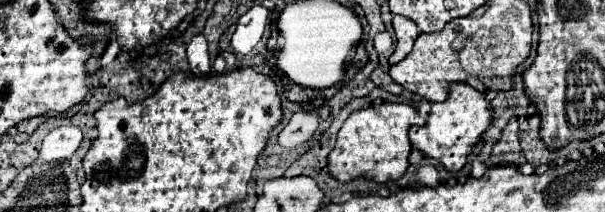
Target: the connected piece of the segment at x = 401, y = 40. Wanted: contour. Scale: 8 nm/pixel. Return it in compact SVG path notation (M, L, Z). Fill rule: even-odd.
M394 16L392 24L394 24L394 32L396 32L396 50L388 58L388 62L398 64L400 60L404 60L410 54L420 30L414 22L408 22L408 18L404 18L404 16Z

